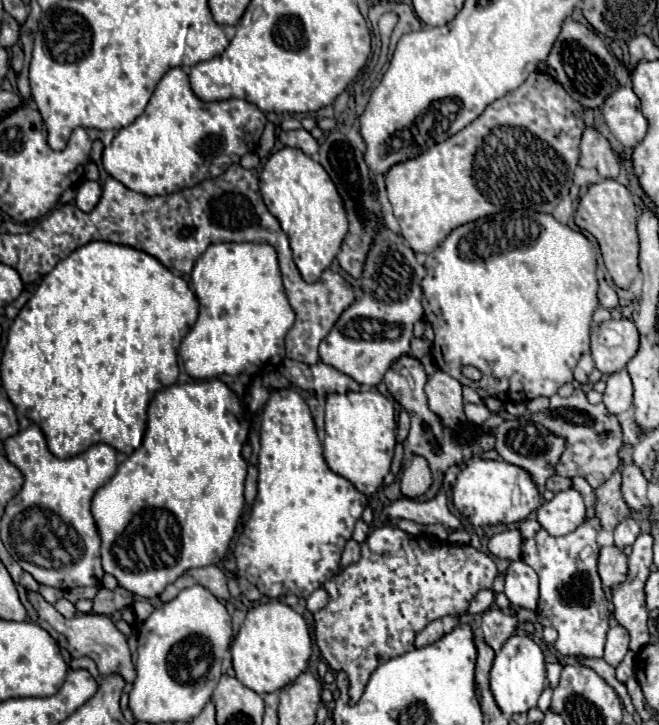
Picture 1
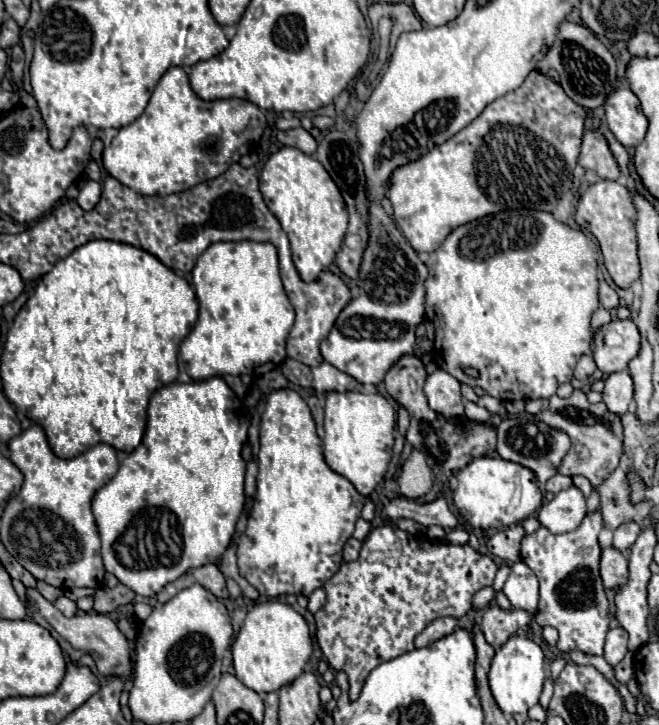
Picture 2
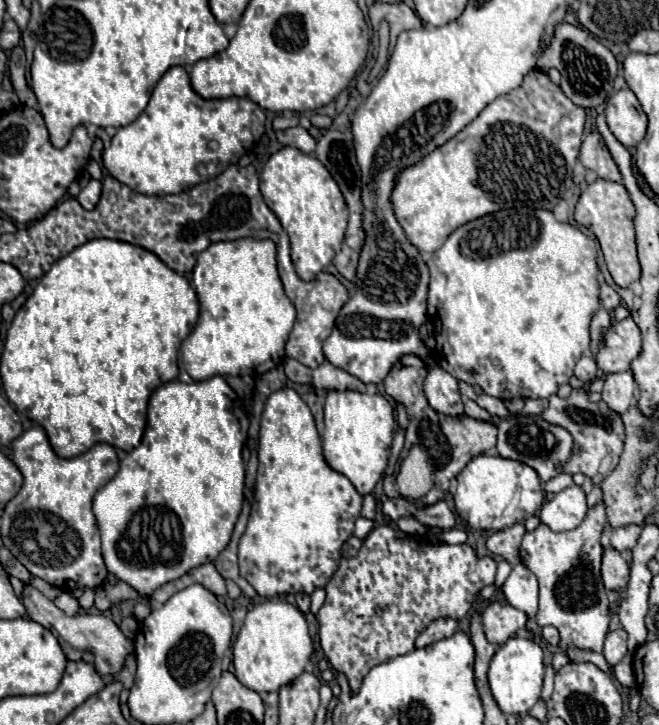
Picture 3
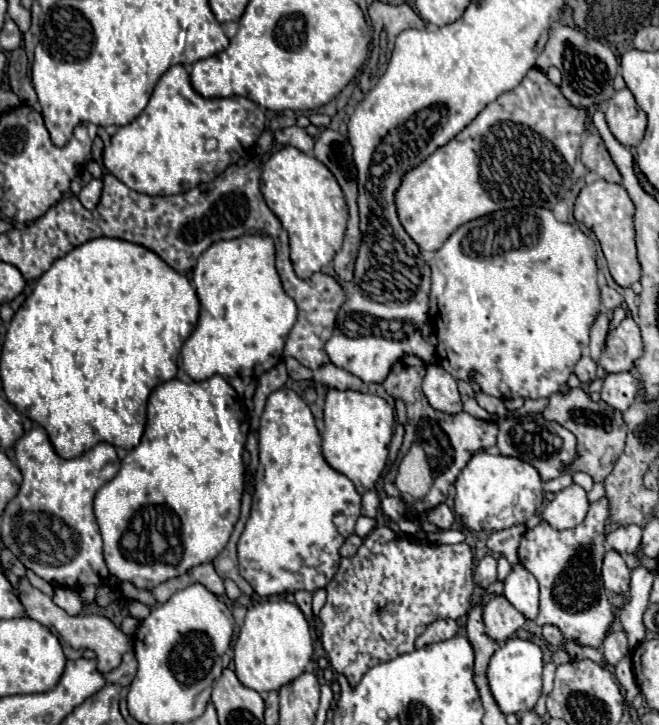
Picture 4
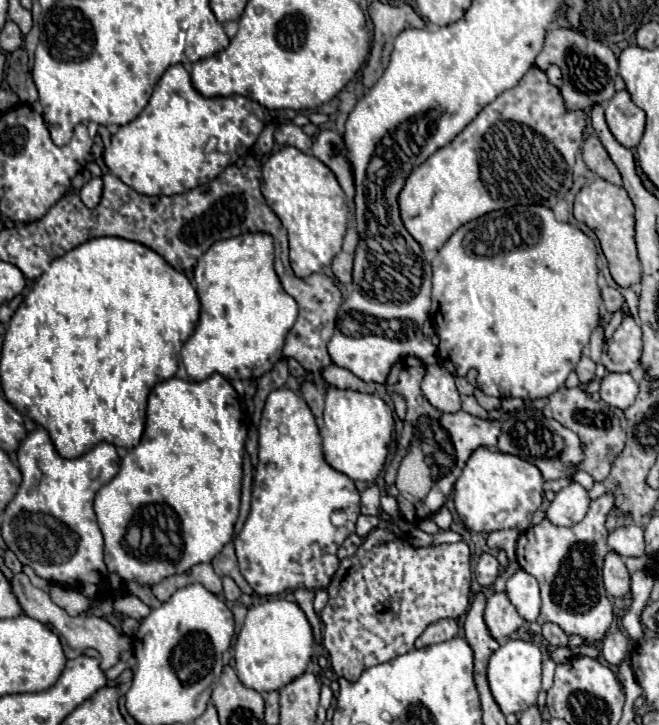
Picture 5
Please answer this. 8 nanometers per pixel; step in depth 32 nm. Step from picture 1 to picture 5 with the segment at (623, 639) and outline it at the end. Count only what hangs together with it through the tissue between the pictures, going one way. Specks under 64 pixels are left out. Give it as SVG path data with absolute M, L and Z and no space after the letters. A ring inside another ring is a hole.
M608 632L602 638L602 656L608 664L620 664L628 652L628 638L624 632Z

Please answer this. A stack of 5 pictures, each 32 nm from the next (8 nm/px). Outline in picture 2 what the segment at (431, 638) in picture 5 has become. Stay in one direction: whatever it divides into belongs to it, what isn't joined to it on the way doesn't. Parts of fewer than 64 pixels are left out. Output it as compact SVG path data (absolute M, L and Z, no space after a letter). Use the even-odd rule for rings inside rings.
M438 618L434 622L430 622L418 636L416 636L416 648L424 648L448 634L452 634L458 626L456 618Z

